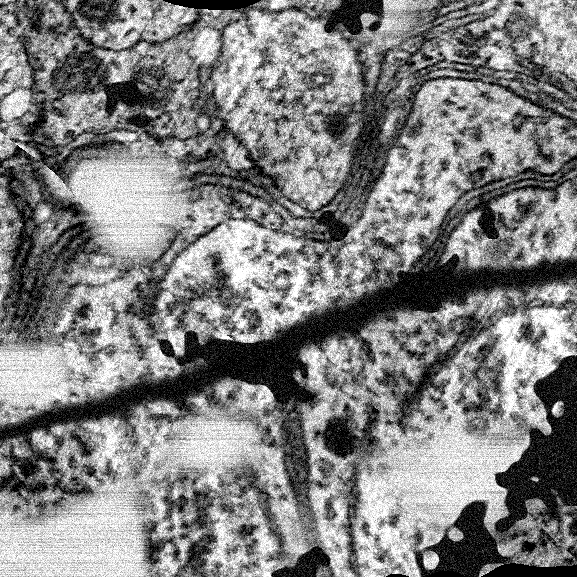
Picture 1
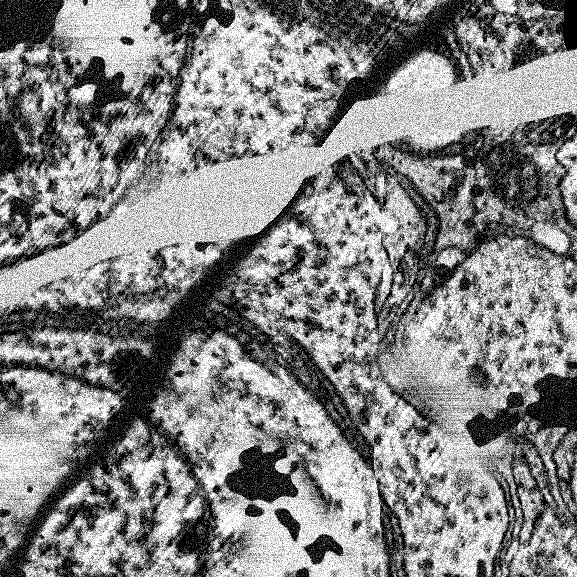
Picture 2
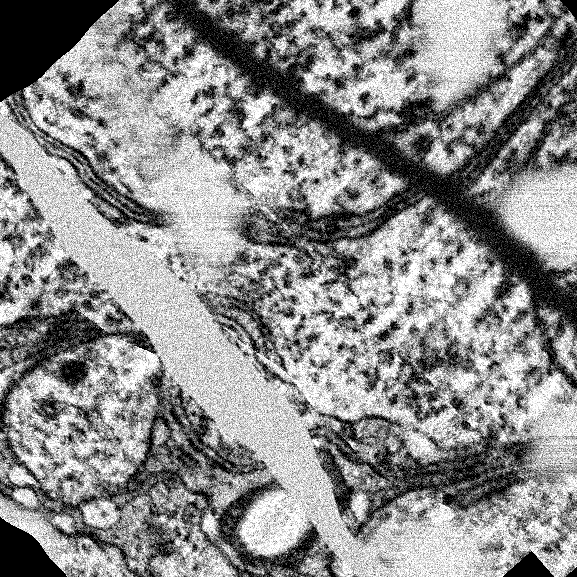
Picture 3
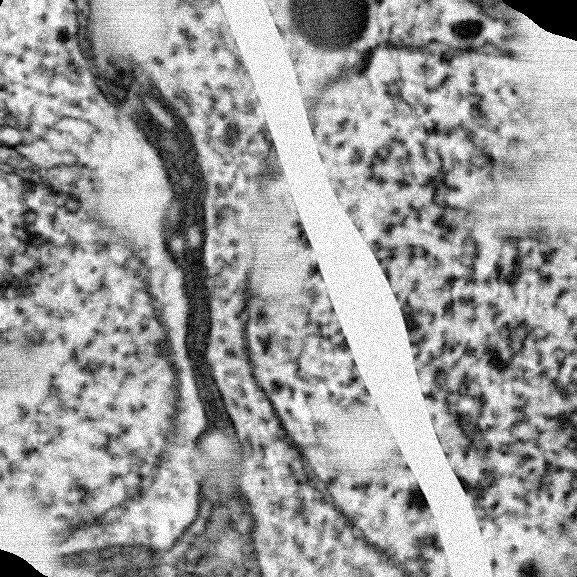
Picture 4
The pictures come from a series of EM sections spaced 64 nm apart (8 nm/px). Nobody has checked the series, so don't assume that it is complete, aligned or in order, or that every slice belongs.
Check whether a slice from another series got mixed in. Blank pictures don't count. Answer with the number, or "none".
4

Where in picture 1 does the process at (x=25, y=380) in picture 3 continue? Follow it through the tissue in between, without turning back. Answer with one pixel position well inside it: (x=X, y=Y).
(x=304, y=138)

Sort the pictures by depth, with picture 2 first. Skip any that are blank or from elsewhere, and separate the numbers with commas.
2, 1, 3

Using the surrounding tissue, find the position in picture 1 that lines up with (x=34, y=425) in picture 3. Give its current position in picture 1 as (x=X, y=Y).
(x=315, y=52)

